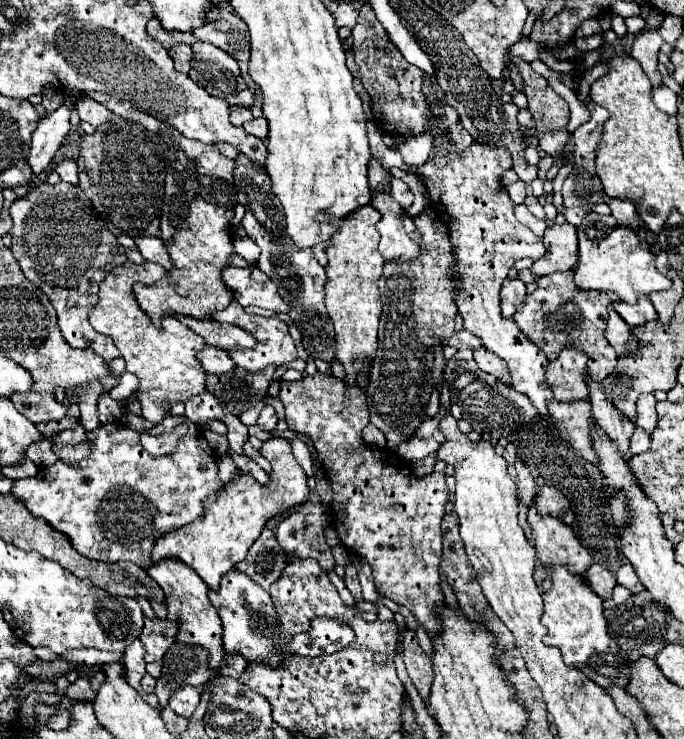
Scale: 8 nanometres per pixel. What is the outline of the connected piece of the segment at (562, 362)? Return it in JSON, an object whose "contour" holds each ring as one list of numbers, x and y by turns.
{"contour":[[562,350,556,362,548,364,546,378,552,384,554,398,560,402,570,400,586,400,588,386,584,380,588,356,580,354,580,350]]}

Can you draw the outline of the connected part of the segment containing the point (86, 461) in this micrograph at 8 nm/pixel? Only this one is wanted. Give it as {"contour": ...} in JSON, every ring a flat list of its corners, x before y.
{"contour":[[124,422,100,424,96,430,88,432,88,440,92,444,88,458,82,458,76,464,56,460,52,466,40,466,36,476,16,480,12,486,12,496,18,502,22,502,34,516,44,518,54,530,64,532,72,546,86,558,102,562,130,560,140,568,150,568,154,542,162,534,200,518,202,502,224,486,218,476,214,450,206,442,202,428,196,424,188,426,188,432,180,438,178,450,164,458,150,456,140,444,140,434,130,430]]}

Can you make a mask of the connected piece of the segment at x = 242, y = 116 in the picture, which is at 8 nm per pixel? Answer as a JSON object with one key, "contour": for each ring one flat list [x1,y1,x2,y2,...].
{"contour":[[232,106,230,110,232,110,232,124,234,126,242,126,244,122,250,120,250,110,240,108,240,106]]}

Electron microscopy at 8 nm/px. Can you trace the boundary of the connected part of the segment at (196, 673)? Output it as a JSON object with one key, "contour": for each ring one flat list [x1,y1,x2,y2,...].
{"contour":[[180,642,172,644,172,650,164,654,162,676,158,678,154,690,160,710,168,706,170,696,180,690,180,686,202,686,210,680,210,674,212,670,208,670,208,650,202,646,184,646]]}

